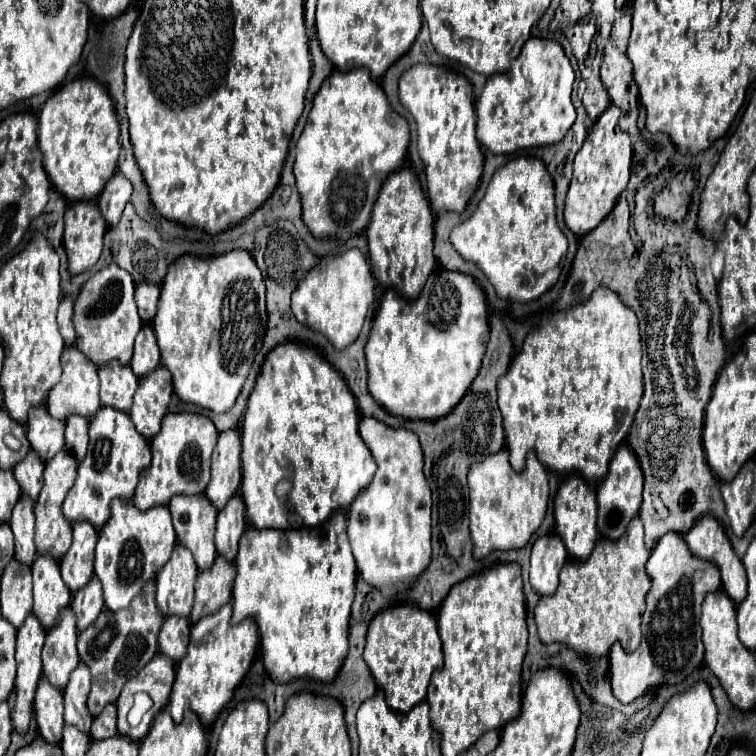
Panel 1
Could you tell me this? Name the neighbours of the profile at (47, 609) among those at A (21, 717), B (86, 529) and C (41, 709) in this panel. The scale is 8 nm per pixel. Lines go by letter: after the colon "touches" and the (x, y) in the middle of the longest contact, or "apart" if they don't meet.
A: touches (39, 620)
B: touches (63, 579)
C: apart

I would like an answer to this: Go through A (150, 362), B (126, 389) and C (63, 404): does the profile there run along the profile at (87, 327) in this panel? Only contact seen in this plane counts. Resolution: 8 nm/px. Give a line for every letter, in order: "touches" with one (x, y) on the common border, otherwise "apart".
A: touches (134, 343)
B: touches (114, 361)
C: touches (86, 356)

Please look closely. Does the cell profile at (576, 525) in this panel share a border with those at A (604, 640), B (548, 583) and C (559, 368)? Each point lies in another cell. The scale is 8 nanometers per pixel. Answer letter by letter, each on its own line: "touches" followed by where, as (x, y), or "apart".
A: touches (589, 553)
B: touches (563, 543)
C: touches (583, 477)

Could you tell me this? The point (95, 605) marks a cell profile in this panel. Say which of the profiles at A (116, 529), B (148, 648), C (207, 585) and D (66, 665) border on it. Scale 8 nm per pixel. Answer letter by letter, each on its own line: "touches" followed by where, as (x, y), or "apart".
A: touches (102, 590)
B: touches (93, 621)
C: apart
D: touches (75, 617)

